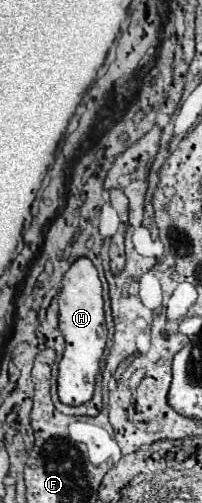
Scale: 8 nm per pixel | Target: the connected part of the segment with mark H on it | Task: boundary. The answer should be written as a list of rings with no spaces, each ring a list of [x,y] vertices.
[[[78,258],[62,278],[60,290],[60,330],[66,338],[66,350],[58,368],[58,396],[62,404],[80,406],[92,400],[100,358],[106,348],[104,300],[98,270],[90,258]]]

